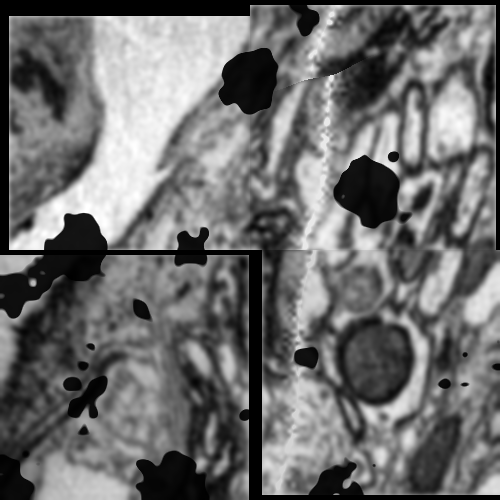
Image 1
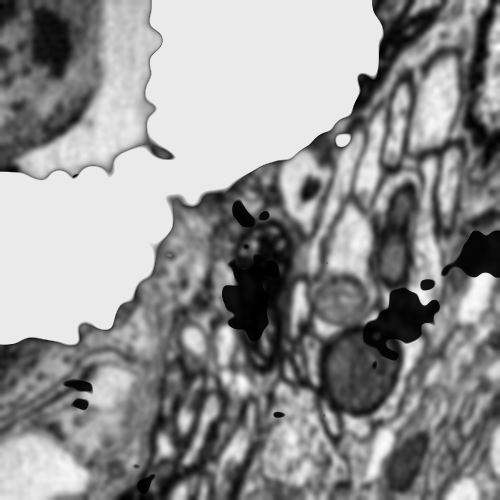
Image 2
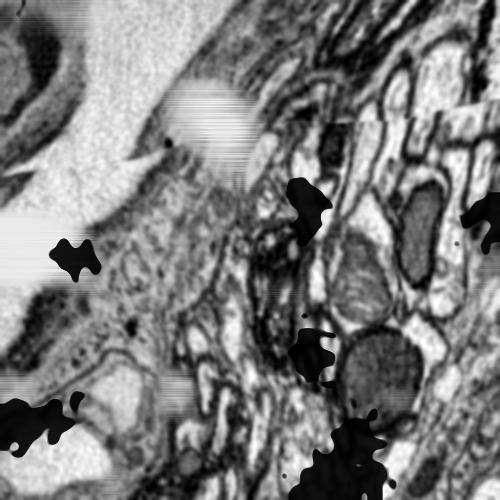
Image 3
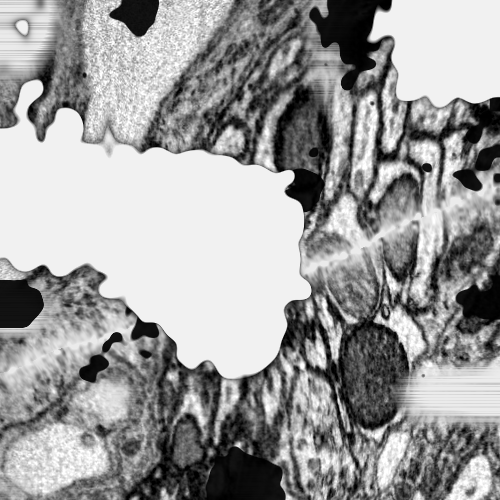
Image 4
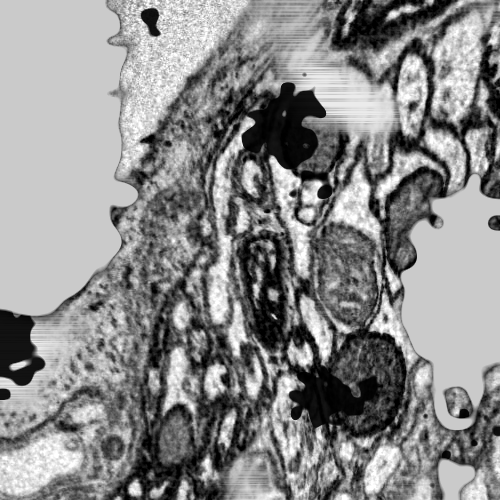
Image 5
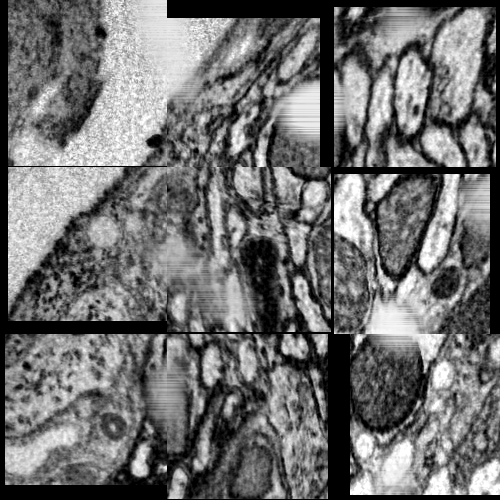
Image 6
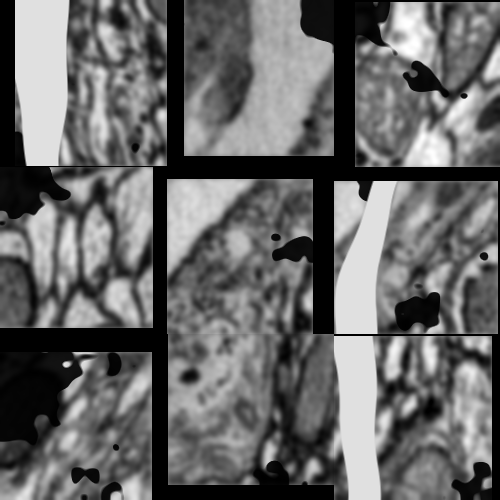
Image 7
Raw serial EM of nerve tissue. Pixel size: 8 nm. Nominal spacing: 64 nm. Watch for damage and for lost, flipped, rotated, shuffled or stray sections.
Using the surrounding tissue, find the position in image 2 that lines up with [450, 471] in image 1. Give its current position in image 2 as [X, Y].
[421, 476]

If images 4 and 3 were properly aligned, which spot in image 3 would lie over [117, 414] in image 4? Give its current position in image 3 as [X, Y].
[118, 415]

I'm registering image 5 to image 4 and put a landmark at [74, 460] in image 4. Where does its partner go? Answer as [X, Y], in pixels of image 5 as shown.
[55, 467]

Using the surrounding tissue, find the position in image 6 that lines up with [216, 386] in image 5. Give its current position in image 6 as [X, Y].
[211, 384]

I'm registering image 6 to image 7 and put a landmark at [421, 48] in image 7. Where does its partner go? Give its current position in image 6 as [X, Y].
[360, 233]

